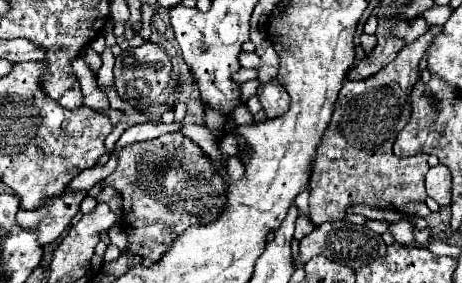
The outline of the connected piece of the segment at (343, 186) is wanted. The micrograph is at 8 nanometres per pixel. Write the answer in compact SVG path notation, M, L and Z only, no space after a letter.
M431 26L431 30L427 34L423 34L415 42L407 44L395 56L395 60L391 64L387 64L385 68L381 68L373 78L365 78L365 80L357 80L357 82L345 80L345 84L339 92L339 100L335 104L333 118L317 146L317 158L315 158L311 180L309 180L309 188L311 188L309 220L315 226L319 226L323 222L343 220L349 206L357 206L357 204L367 204L367 206L379 208L379 210L401 210L405 204L425 202L427 194L425 194L423 178L425 178L425 172L430 168L429 155L421 153L412 157L395 156L393 142L395 142L395 136L403 130L403 126L409 122L409 116L411 116L409 96L411 96L413 84L419 80L419 62L423 58L423 52L427 50L427 46L439 34L439 30L441 30L441 26Z

